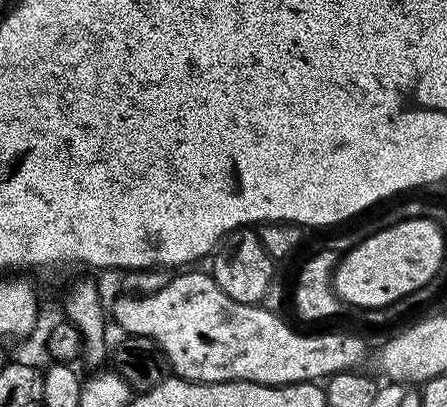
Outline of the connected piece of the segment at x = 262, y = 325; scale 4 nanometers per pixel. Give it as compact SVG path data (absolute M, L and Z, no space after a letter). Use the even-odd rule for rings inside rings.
M182 271L179 277L174 277L167 283L163 289L158 289L155 293L146 293L143 297L118 297L114 301L114 313L112 309L112 321L123 329L123 334L131 337L147 337L155 341L162 349L163 355L167 357L167 363L172 370L173 376L181 377L184 381L196 381L199 385L215 385L221 381L255 381L257 385L292 385L299 381L308 381L311 383L321 382L323 379L329 379L336 373L343 371L354 371L359 368L358 365L366 357L366 345L358 337L346 333L297 333L292 326L286 321L281 321L272 310L266 309L262 305L249 305L248 303L236 303L236 299L228 299L228 295L224 295L224 291L220 291L220 287L214 281L213 276L209 272L206 273L190 273L194 271Z

